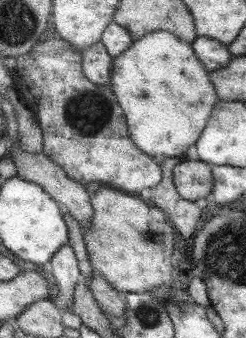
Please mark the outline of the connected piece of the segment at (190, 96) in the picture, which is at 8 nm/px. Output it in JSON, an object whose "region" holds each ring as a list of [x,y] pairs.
{"region":[[[163,30],[149,32],[139,39],[133,39],[132,45],[125,52],[112,58],[111,80],[107,85],[121,103],[121,109],[125,109],[125,117],[129,117],[129,137],[143,153],[151,157],[157,155],[162,159],[177,157],[184,155],[187,147],[197,141],[201,129],[207,123],[207,117],[213,111],[213,105],[219,99],[210,81],[210,72],[199,59],[188,42],[179,41],[176,35]]]}

